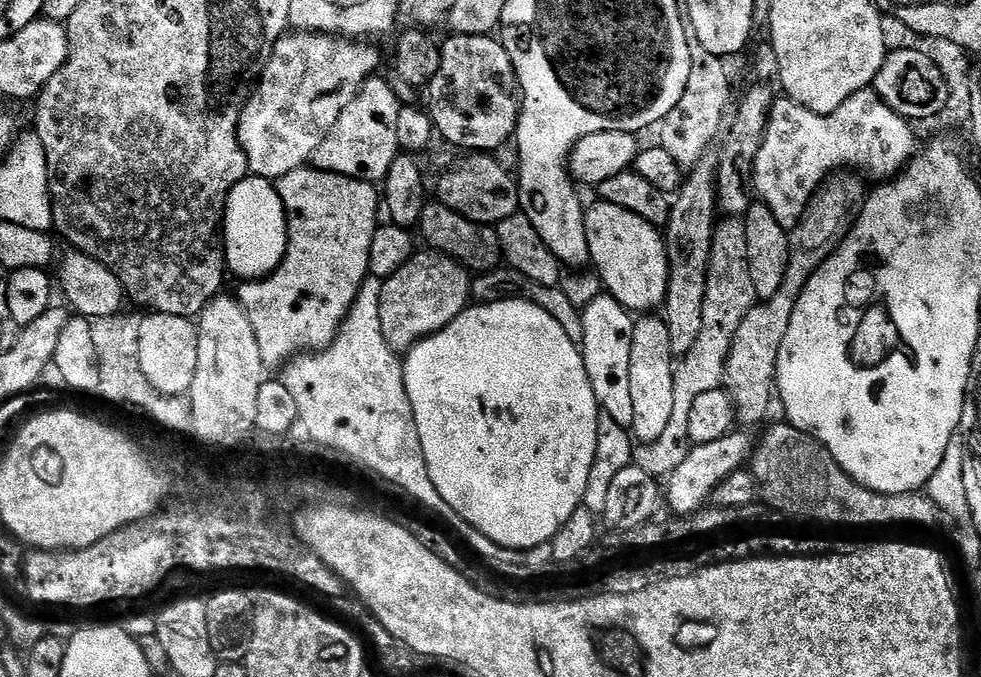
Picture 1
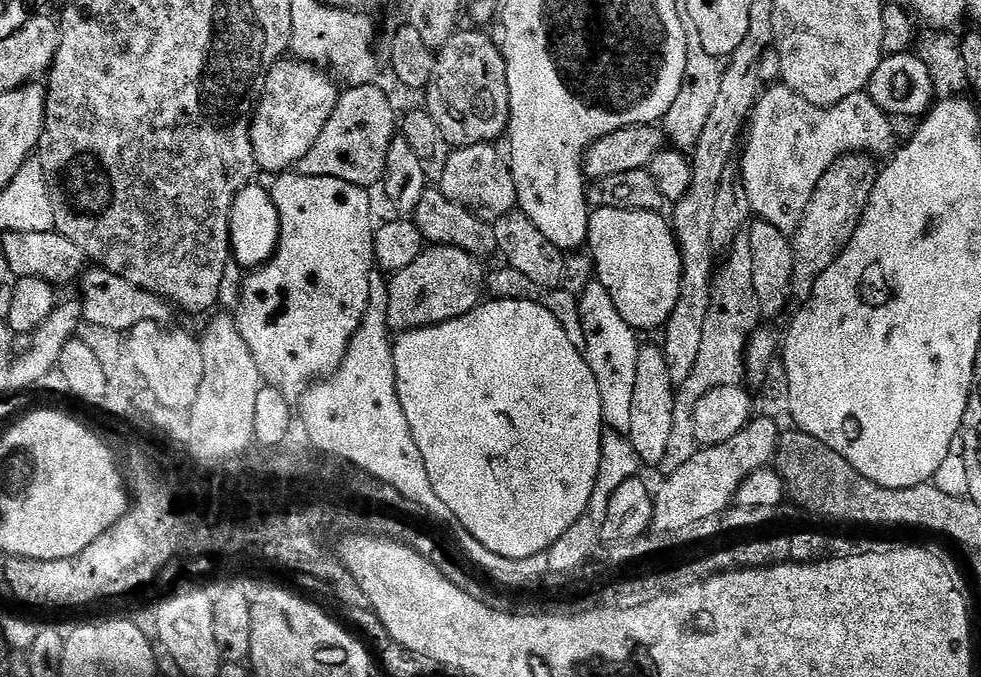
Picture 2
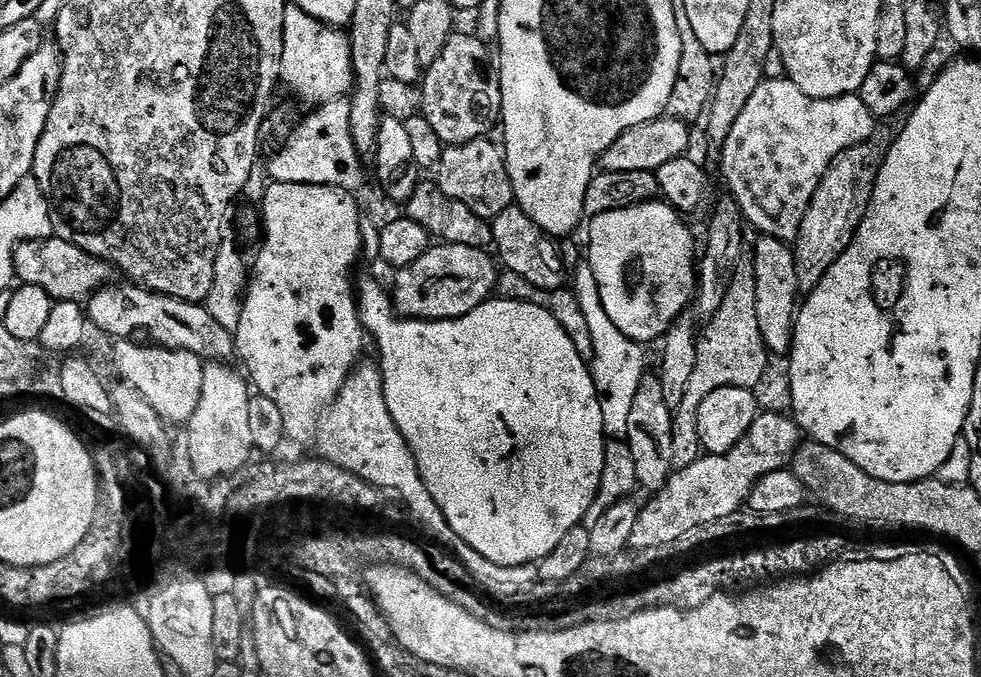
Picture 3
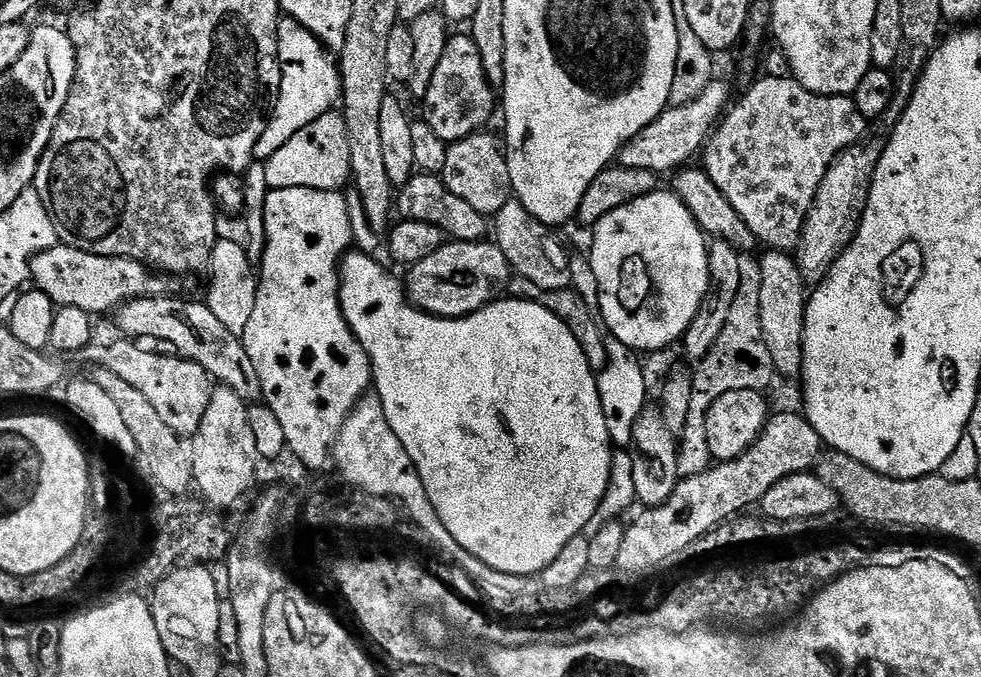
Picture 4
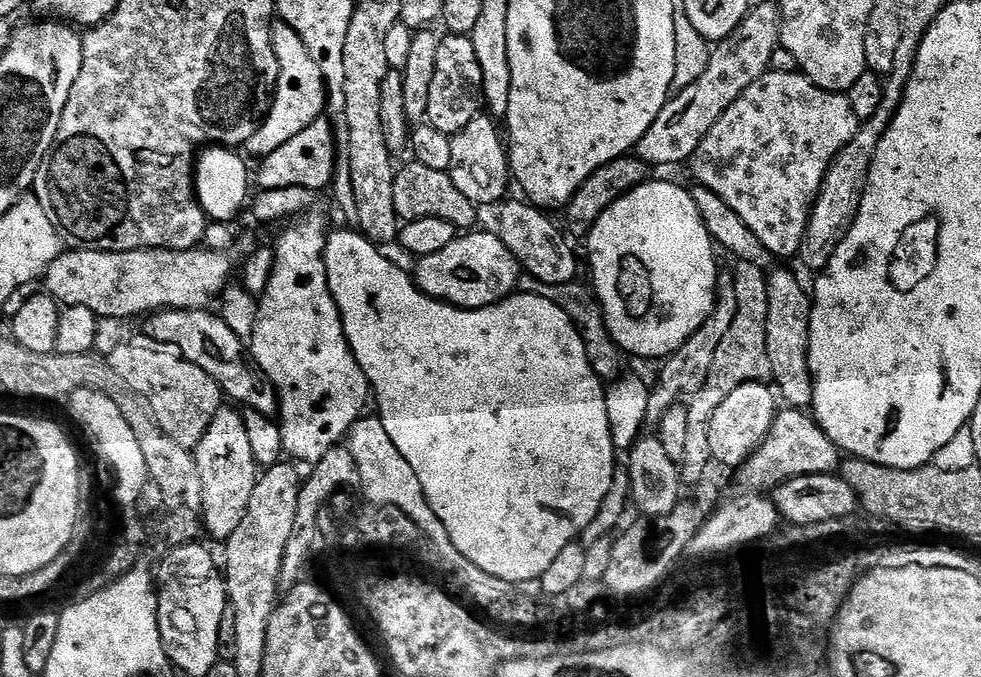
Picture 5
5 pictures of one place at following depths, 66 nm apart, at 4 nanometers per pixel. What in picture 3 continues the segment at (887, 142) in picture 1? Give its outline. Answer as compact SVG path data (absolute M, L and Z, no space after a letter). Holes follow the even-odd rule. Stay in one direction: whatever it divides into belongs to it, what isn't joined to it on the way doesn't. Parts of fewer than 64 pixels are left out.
M787 78L783 80L764 79L758 86L758 90L754 90L754 94L750 97L750 102L746 102L746 107L742 109L742 114L738 114L738 122L734 122L734 126L730 130L723 148L719 149L718 152L718 156L720 156L720 172L724 175L725 182L728 183L729 190L727 191L736 200L743 219L749 225L752 223L757 228L757 233L773 236L785 242L795 241L798 230L802 226L802 218L806 218L806 210L814 198L814 190L818 190L818 182L822 182L822 178L832 164L833 158L844 148L861 144L871 138L874 135L872 123L874 123L873 114L870 110L866 110L866 106L860 101L859 95L840 96L837 100L819 100L818 98L810 98L806 94L802 94L802 90L798 90L798 86L794 86L794 82Z

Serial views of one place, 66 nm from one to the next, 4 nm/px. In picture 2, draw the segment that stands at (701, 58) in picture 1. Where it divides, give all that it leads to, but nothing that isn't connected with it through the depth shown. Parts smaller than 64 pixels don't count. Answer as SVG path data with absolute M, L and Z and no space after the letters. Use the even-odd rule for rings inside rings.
M685 23L686 33L686 74L682 86L678 90L678 98L674 98L674 106L665 114L662 121L663 131L667 139L681 150L696 147L702 128L710 118L710 110L718 99L718 90L722 86L722 64L717 57L710 55L706 46L702 46L702 38L698 38L698 26Z

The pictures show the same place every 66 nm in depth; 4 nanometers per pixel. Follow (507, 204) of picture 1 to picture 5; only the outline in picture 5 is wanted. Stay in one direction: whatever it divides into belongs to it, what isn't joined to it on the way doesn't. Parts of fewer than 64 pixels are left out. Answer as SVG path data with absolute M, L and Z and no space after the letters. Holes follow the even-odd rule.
M491 115L475 116L462 131L452 137L450 146L448 177L454 182L454 186L458 186L458 190L466 194L466 198L470 198L470 202L477 206L496 203L499 205L509 195L507 194L508 184L510 185L508 154L501 133L500 136L496 133L495 123L497 124L497 121Z

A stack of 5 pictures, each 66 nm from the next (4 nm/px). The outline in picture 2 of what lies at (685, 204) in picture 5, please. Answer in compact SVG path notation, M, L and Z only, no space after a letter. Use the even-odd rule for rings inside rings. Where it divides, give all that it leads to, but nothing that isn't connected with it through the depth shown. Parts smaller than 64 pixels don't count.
M597 208L588 217L587 247L592 248L592 260L596 263L595 279L609 291L618 314L635 330L663 329L678 302L682 276L680 247L676 245L671 223L662 217L660 212L635 212L617 208Z

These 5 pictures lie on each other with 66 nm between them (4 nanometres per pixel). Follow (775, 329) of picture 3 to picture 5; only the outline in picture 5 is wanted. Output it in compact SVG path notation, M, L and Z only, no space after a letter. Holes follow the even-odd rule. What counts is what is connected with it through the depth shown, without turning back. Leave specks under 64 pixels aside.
M777 267L767 273L768 309L766 310L766 354L770 354L770 380L779 399L789 409L807 409L812 402L812 371L808 365L808 335L812 317L812 298L809 289L800 285L800 280L792 272Z

